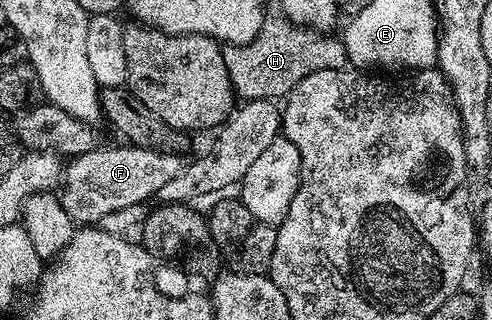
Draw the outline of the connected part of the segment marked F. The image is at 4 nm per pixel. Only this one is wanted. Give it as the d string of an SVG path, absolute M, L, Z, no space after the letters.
M98 145L90 153L82 153L67 160L62 171L62 192L59 196L60 203L66 209L66 213L76 225L99 224L106 213L118 213L118 209L130 209L130 205L139 203L147 204L166 185L166 181L174 181L182 170L181 156L173 155L167 151L154 151L150 147L104 147Z

